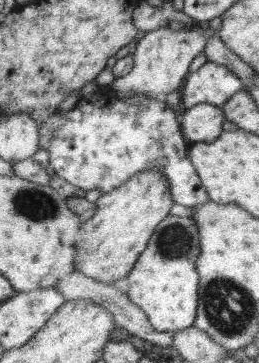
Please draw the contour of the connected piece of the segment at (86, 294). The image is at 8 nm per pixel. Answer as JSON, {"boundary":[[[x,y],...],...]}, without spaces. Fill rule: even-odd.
{"boundary":[[[74,271],[70,275],[61,277],[55,285],[55,288],[64,296],[67,301],[80,301],[81,299],[88,299],[98,305],[102,305],[108,313],[113,315],[115,325],[118,329],[126,329],[129,331],[131,337],[144,339],[150,341],[154,345],[160,347],[172,346],[173,332],[172,331],[156,331],[152,325],[149,324],[148,316],[138,307],[134,305],[127,292],[121,285],[113,285],[96,281],[91,277],[86,277],[79,271]]]}

